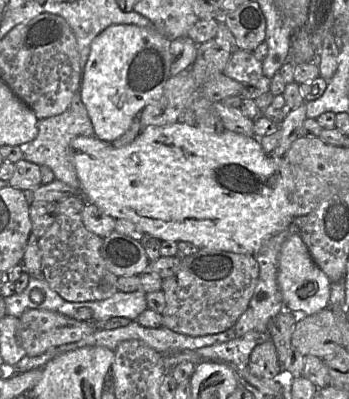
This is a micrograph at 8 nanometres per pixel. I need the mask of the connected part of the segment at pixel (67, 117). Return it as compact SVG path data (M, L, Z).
M80 90L76 91L68 109L56 116L38 120L38 135L29 142L20 145L24 159L39 166L48 166L55 179L80 189L80 181L74 164L71 142L77 136L95 137L94 128L87 109L82 101Z

